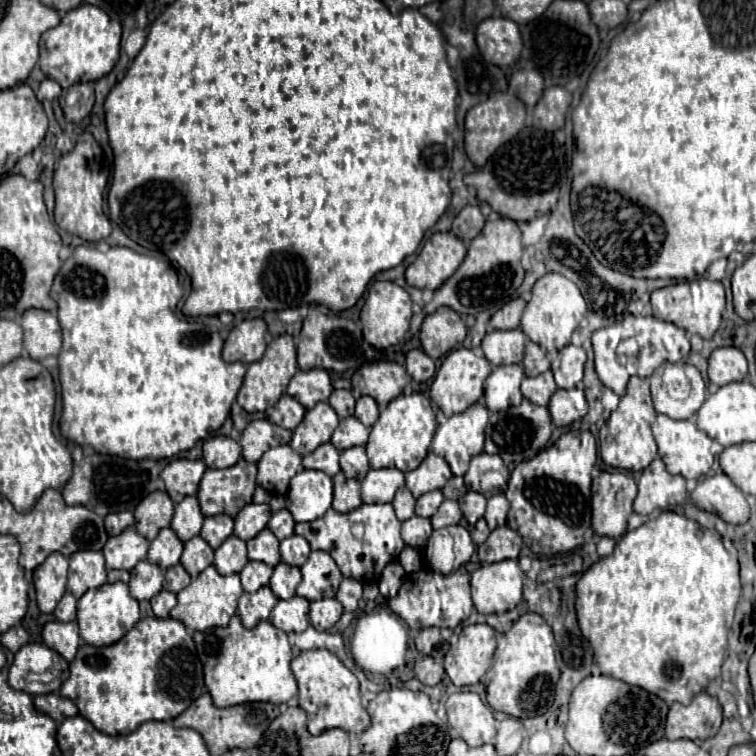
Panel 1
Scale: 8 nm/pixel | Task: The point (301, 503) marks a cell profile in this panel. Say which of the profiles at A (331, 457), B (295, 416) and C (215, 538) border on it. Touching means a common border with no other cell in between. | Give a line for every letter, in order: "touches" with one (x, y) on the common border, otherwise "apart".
A: touches (319, 470)
B: apart
C: apart

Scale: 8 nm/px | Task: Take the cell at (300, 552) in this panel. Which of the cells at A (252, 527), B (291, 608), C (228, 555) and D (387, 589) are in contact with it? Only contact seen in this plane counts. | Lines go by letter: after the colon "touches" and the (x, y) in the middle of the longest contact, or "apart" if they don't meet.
A: apart
B: apart
C: apart
D: apart

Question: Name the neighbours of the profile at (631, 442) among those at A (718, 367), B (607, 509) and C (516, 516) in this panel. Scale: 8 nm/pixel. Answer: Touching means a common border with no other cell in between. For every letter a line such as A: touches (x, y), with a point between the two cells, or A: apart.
A: apart
B: touches (619, 469)
C: touches (597, 447)

